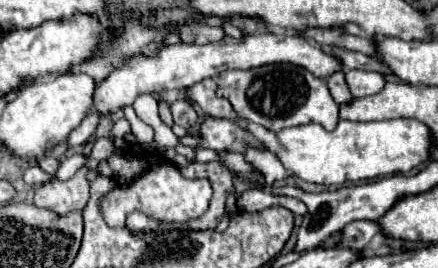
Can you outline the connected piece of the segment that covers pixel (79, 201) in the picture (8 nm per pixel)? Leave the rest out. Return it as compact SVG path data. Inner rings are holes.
M82 166L66 182L60 182L58 178L54 178L52 182L38 186L36 196L34 196L34 204L40 208L48 208L56 214L84 210L84 206L88 202L88 188L90 188L86 174L88 174L88 168Z

